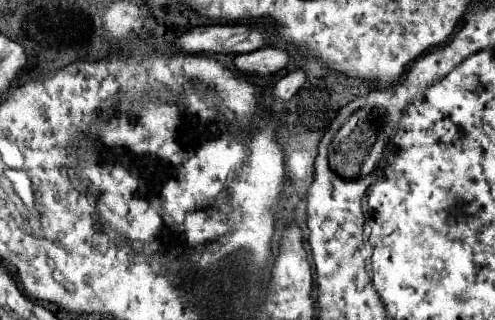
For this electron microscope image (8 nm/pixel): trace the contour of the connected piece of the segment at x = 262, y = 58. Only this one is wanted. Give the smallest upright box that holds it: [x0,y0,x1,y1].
[234,47,290,75]

